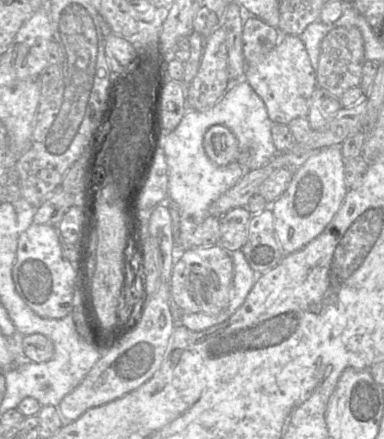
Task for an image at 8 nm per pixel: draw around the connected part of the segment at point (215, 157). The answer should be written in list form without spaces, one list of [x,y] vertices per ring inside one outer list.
[[[212,125],[206,130],[203,147],[208,158],[218,166],[226,166],[239,161],[237,139],[224,125]]]

